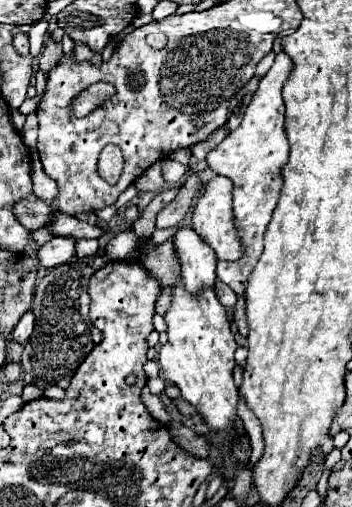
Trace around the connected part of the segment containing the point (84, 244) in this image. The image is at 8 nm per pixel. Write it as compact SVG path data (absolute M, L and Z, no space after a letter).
M77 240L77 246L75 246L75 254L77 258L93 258L97 254L97 240Z

